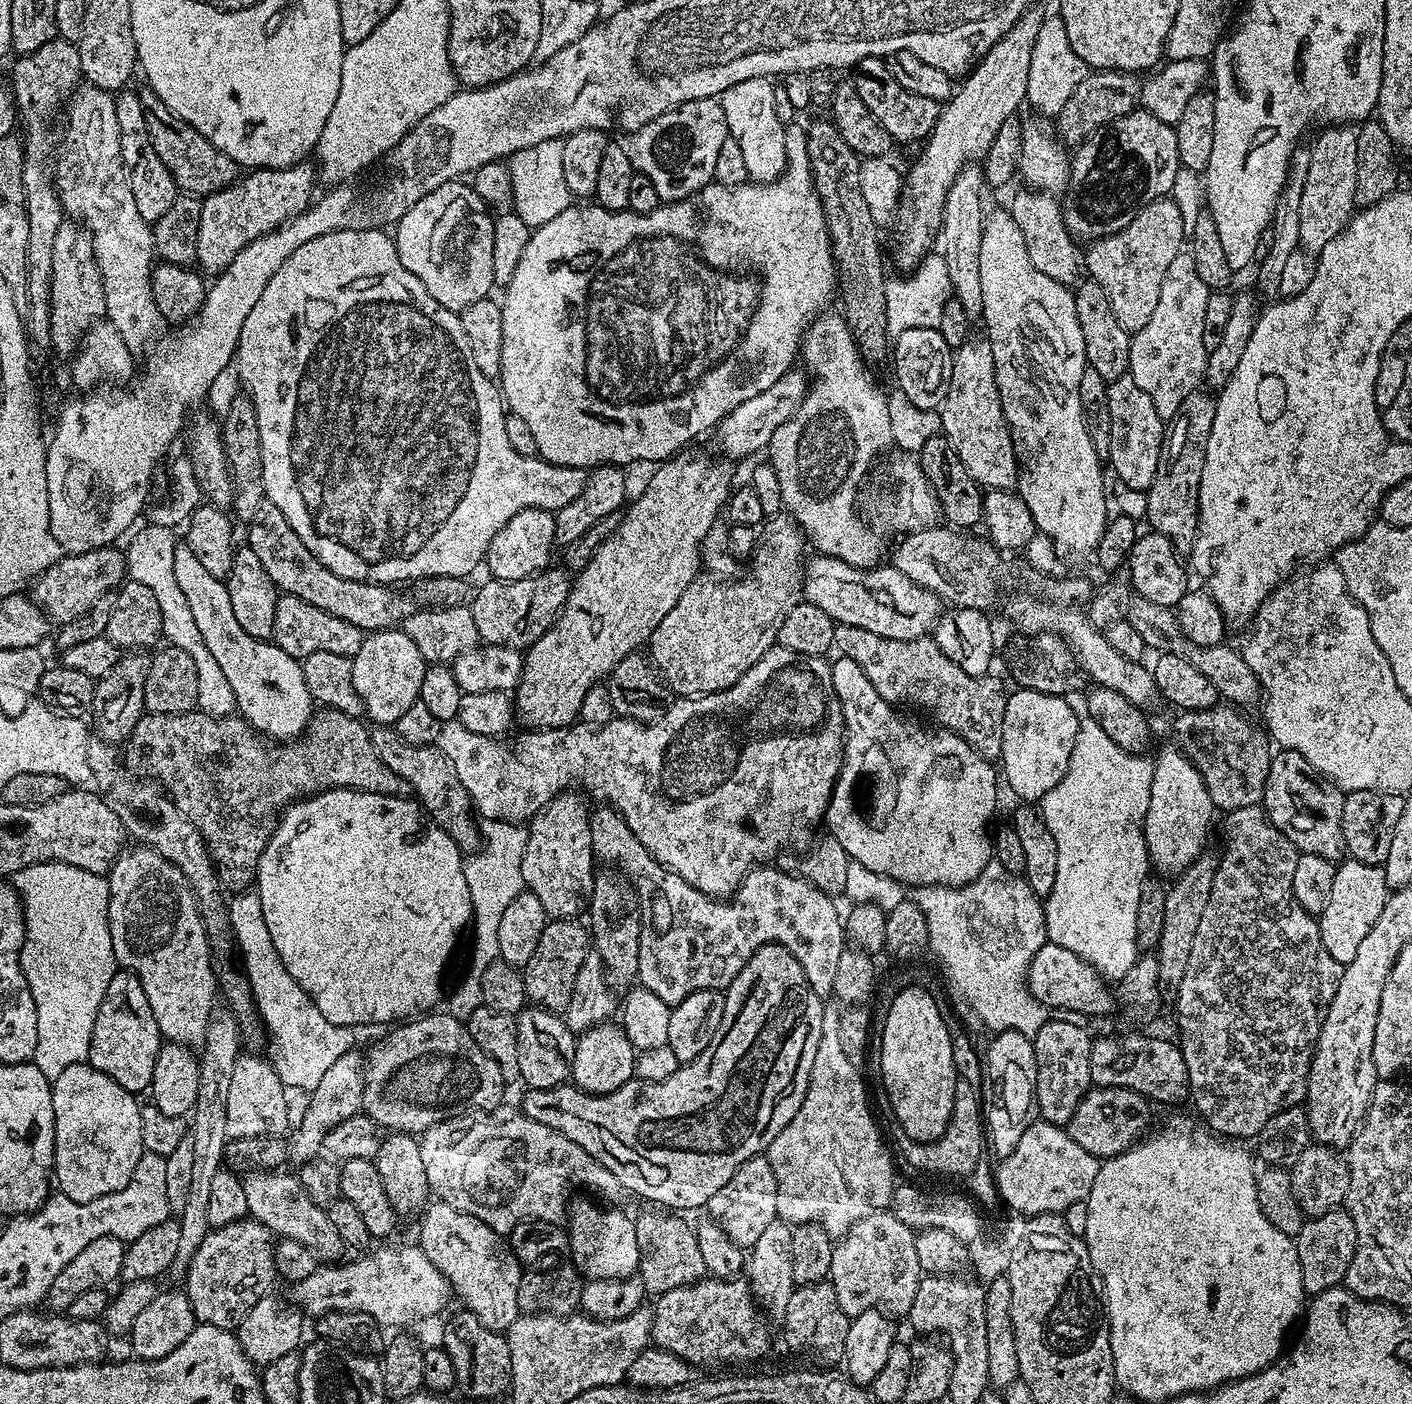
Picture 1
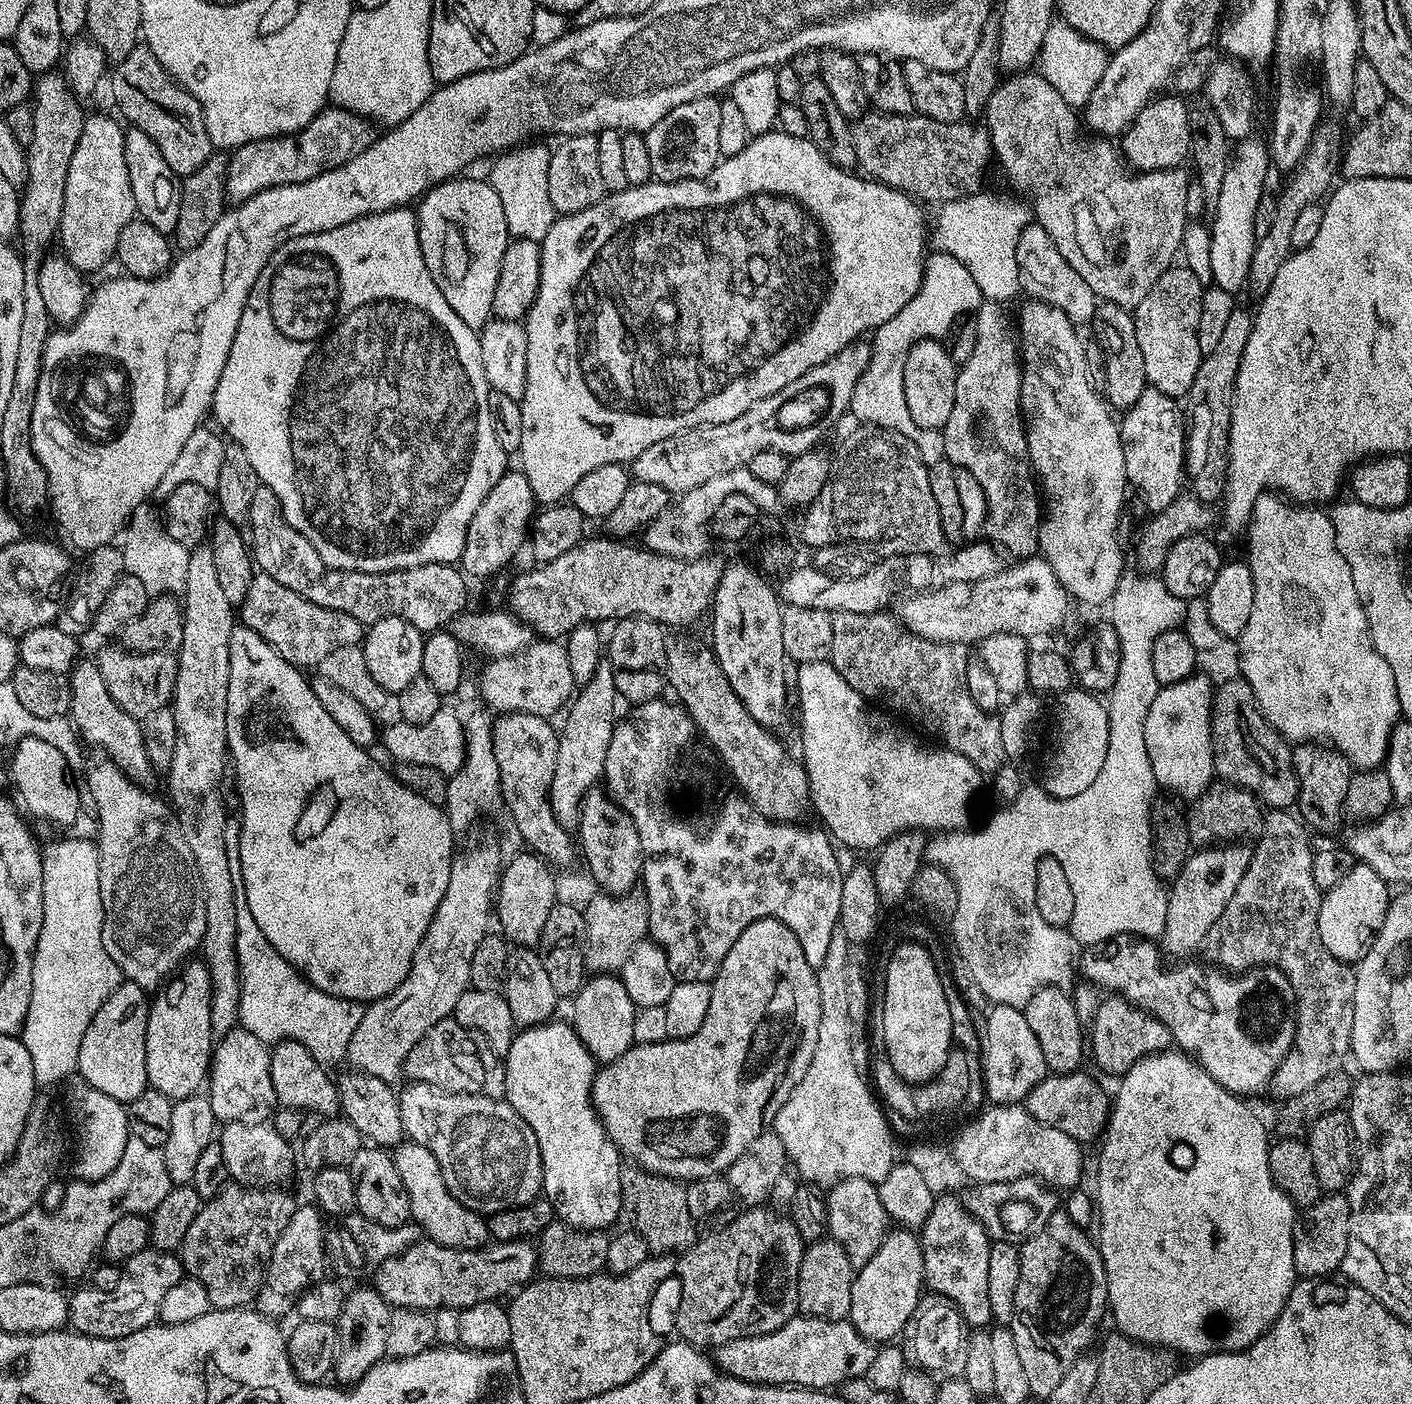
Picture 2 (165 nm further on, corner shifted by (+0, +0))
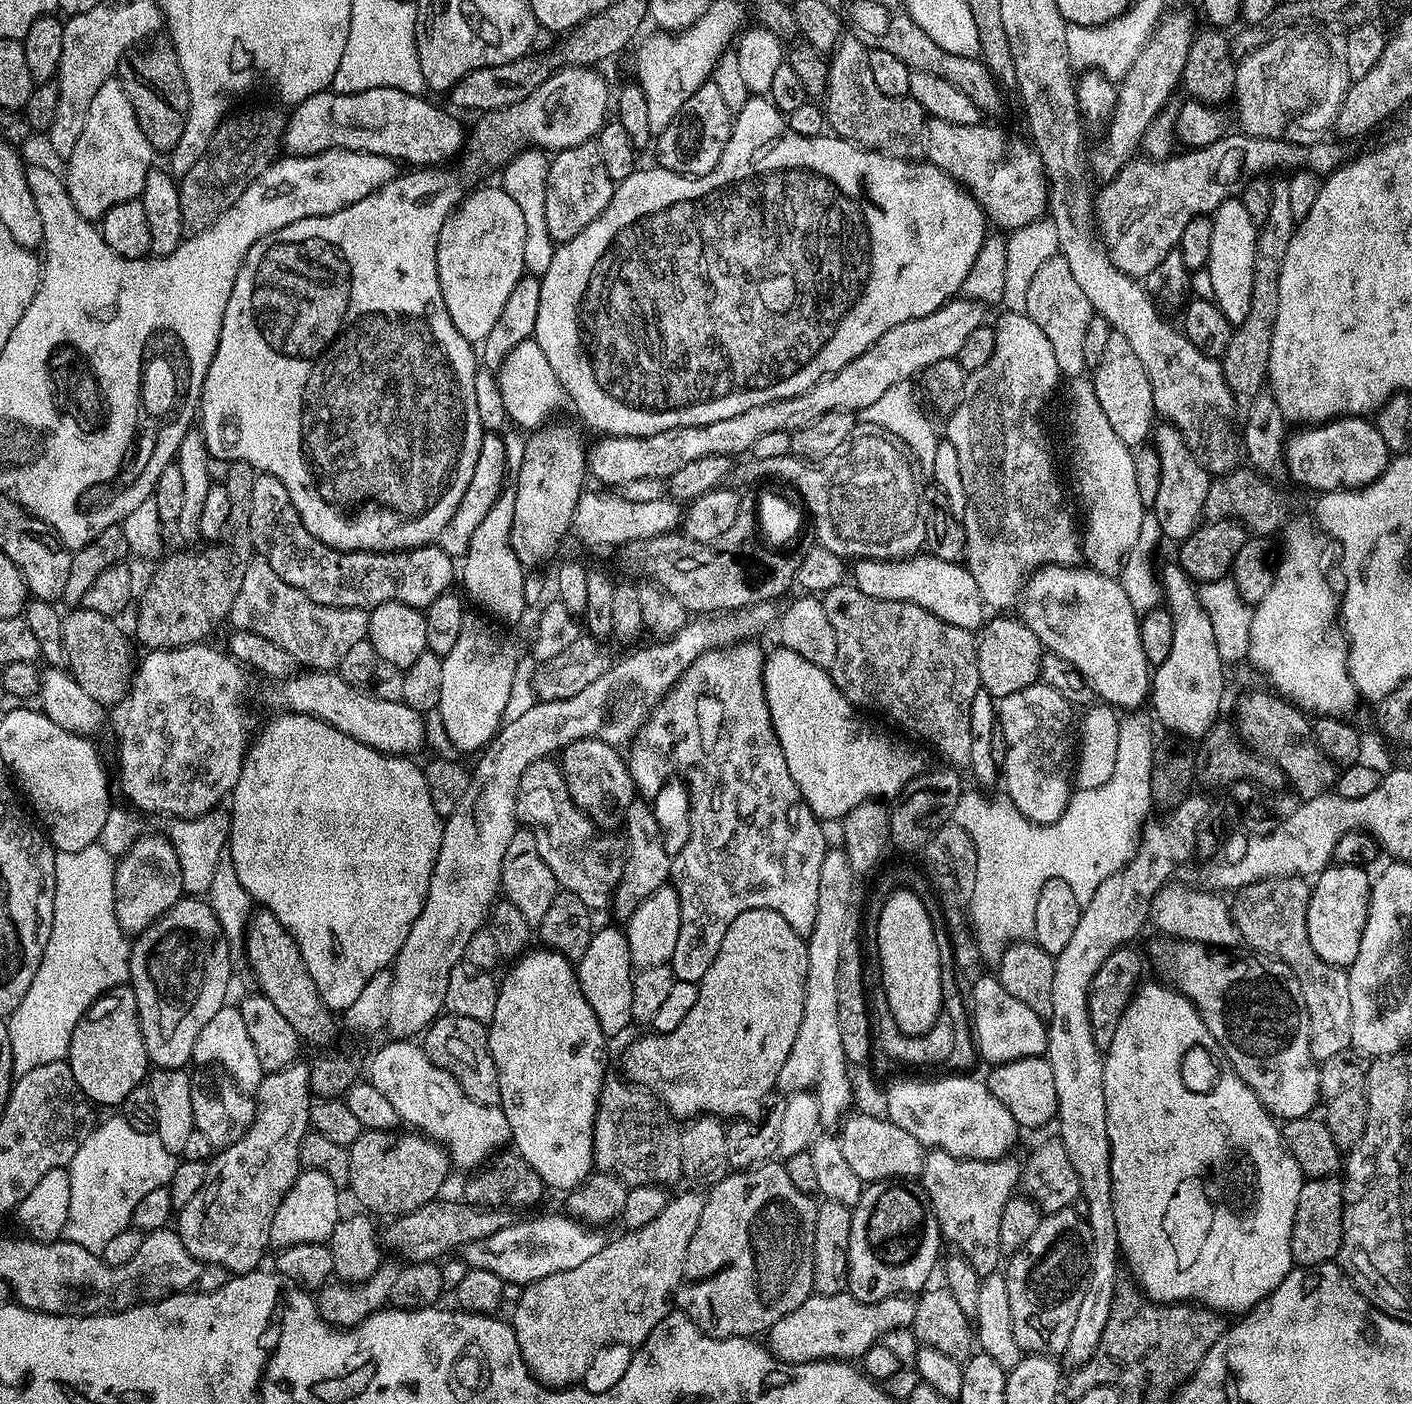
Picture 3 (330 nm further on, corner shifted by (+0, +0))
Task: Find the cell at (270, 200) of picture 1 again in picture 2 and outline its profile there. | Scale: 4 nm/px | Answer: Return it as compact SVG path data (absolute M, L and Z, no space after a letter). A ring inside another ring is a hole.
M325 107L300 132L288 136L271 136L258 142L246 142L241 148L231 149L227 157L226 197L233 205L254 198L267 188L290 186L318 178L318 174L334 170L350 158L358 158L362 150L371 146L378 135L373 121L347 112L345 108Z

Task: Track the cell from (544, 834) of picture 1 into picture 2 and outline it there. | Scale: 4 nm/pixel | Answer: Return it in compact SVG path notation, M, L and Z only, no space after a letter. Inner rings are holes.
M601 662L594 670L594 674L590 674L590 682L579 685L578 691L567 709L569 712L568 717L564 720L564 729L562 727L559 729L558 763L554 766L554 782L550 782L548 797L550 806L554 810L554 818L558 818L562 827L569 830L579 829L582 802L586 798L586 794L601 783L606 766L606 750L610 746L612 729L618 720L616 700L618 701L618 693L614 686L614 670L611 664Z

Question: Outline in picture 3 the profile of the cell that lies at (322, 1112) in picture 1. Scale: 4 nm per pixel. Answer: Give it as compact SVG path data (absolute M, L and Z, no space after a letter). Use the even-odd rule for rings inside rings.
M771 603L754 604L750 608L738 608L723 614L708 614L703 618L689 619L684 628L668 640L652 642L649 648L640 648L637 652L630 653L625 660L617 659L600 678L595 678L590 686L586 686L574 697L562 701L541 700L530 706L530 710L526 710L526 714L521 714L515 722L504 724L483 747L476 769L471 769L466 794L462 794L458 810L454 810L454 814L450 814L443 821L442 842L438 858L434 862L434 870L430 874L430 890L426 894L422 914L414 918L414 926L410 926L410 934L406 934L406 942L402 942L402 950L396 955L394 967L391 969L392 985L388 995L386 1028L387 1031L392 1031L393 1037L415 1037L415 1032L423 1033L428 1025L445 1011L444 999L446 986L450 982L450 970L462 963L470 938L474 938L474 934L485 927L488 914L501 891L502 858L506 858L506 846L510 846L510 838L514 838L518 827L518 782L522 782L526 766L551 757L570 742L578 742L582 738L594 738L617 746L627 745L637 730L647 722L649 714L659 706L662 698L680 681L684 671L700 655L711 648L731 648L750 637L756 638L771 620L773 623L777 619L777 609L772 608L775 607Z

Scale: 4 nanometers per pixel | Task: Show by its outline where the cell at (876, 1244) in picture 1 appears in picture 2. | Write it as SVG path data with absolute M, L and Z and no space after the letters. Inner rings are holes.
M850 1178L839 1180L826 1192L828 1206L827 1235L837 1240L844 1247L853 1269L860 1269L878 1250L884 1237L890 1231L890 1221L882 1206L882 1198L878 1198L878 1190L873 1181L866 1178Z

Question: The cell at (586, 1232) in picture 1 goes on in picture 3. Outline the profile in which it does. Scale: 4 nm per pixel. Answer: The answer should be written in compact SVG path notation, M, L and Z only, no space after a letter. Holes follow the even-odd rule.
M540 946L537 949L537 952L529 950L519 957L513 963L516 965L505 974L504 980L502 976L499 981L496 990L496 1001L494 1002L494 1018L489 1020L486 1025L488 1029L488 1049L498 1070L498 1086L500 1087L500 1102L498 1106L506 1114L506 1122L510 1122L510 1130L512 1131L511 1143L515 1146L519 1156L534 1170L534 1174L538 1174L538 1178L542 1178L545 1189L552 1190L552 1188L557 1188L560 1194L567 1194L578 1187L594 1168L592 1127L596 1117L596 1107L600 1101L600 1091L606 1079L604 1063L608 1060L608 1052L604 1049L604 1043L606 1043L605 1034L598 1026L598 1018L594 1018L594 1010L590 1010L590 1002L586 1002L586 998L582 994L582 986L576 977L573 961L567 960L565 956L552 951L551 948Z

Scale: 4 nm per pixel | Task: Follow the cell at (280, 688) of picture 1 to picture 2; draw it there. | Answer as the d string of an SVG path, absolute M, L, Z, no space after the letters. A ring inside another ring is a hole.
M243 626L233 627L230 634L230 686L226 690L226 738L230 753L230 768L236 771L236 792L240 795L240 858L242 866L243 892L254 914L254 922L266 934L266 942L286 958L296 971L326 994L343 1000L371 1002L381 1000L390 994L410 974L414 950L426 934L442 894L446 894L446 885L450 882L450 866L454 855L452 836L454 829L448 821L447 811L434 802L426 802L422 794L414 794L391 771L388 772L375 760L367 748L359 748L326 714L322 702L314 698L314 690L309 677L296 665L286 662L274 646L270 646L254 630Z

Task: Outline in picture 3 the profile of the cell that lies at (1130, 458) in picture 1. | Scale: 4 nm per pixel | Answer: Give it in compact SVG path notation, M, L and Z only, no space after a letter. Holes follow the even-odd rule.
M1160 422L1155 425L1154 447L1161 459L1161 486L1158 488L1154 513L1161 526L1162 536L1179 542L1185 540L1202 523L1210 473L1196 461L1182 434L1173 424Z

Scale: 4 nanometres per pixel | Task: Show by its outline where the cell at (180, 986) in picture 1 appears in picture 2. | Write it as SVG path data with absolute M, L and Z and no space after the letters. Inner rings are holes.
M99 759L88 768L86 788L92 792L98 806L95 823L100 826L100 833L95 833L94 839L100 855L98 886L104 911L102 946L106 946L106 954L110 954L124 980L132 980L146 990L156 990L204 941L206 902L202 902L202 882L198 878L198 866L194 866L194 854L190 854L190 846L186 846L186 838L182 838L169 801L159 800L148 792L152 790L134 783L112 760Z

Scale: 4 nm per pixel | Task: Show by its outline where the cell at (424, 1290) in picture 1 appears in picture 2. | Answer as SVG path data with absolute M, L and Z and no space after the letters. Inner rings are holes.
M425 1239L402 1254L391 1256L374 1274L374 1287L393 1309L463 1310L478 1302L499 1301L504 1298L500 1296L507 1297L537 1275L538 1252L530 1245L528 1240L505 1240L489 1242L478 1248L447 1248Z

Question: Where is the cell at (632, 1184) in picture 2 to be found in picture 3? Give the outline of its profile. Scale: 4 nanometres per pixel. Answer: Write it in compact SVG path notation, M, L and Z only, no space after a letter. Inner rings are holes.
M624 1078L619 1079L605 1079L600 1091L592 1127L592 1158L595 1167L601 1172L611 1172L629 1186L669 1186L681 1183L681 1129L677 1121L647 1088L641 1088Z

